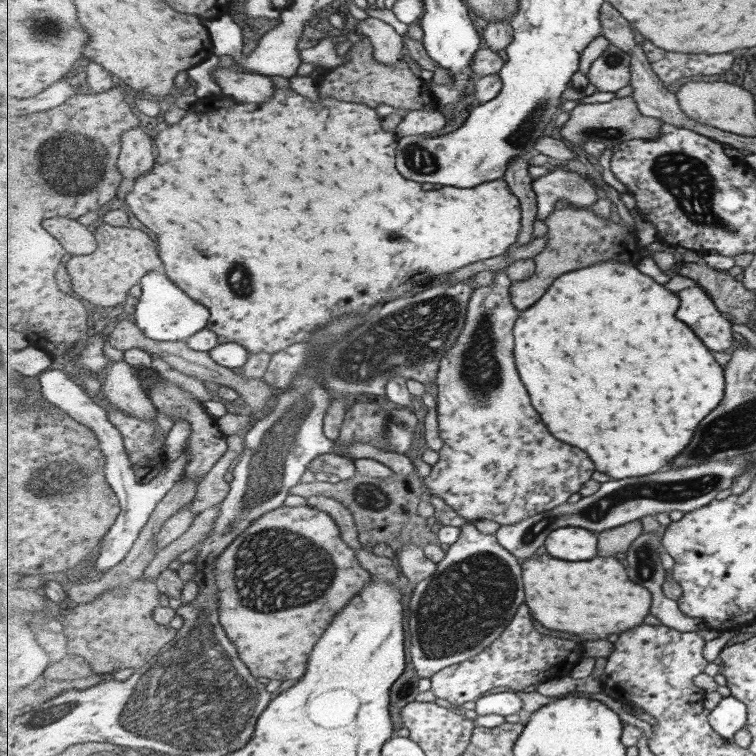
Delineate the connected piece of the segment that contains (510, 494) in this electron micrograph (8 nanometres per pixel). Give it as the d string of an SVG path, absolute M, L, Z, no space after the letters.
M504 270L497 272L496 281L491 286L477 286L471 297L468 308L468 319L465 322L465 328L461 332L458 343L449 349L443 364L441 364L436 386L438 388L438 408L437 421L439 424L439 435L443 440L443 446L439 450L440 461L431 468L431 472L425 477L424 484L426 494L436 494L439 498L446 500L446 503L454 508L463 518L475 522L476 520L493 520L500 526L507 524L517 524L523 522L536 514L553 510L562 504L565 504L573 494L577 494L591 480L593 472L595 472L595 464L589 458L587 452L583 452L577 446L565 444L561 440L557 440L555 436L551 436L551 432L547 430L547 426L543 424L539 412L531 406L531 398L529 392L525 388L525 384L521 382L521 376L517 372L517 364L515 364L516 354L516 336L514 335L514 327L517 320L520 319L521 310L513 304L512 297L514 295L514 288L511 285L511 278Z

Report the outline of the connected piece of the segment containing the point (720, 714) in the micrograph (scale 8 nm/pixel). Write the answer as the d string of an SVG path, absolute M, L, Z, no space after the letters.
M735 696L724 698L708 715L713 729L724 738L733 740L733 736L746 728L748 707Z

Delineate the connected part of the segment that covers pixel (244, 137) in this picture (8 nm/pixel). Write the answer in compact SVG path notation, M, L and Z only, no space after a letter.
M276 89L277 94L273 95L269 104L243 104L243 102L237 102L233 98L225 98L219 108L213 108L209 106L205 112L197 112L197 110L187 110L187 118L181 120L177 126L169 125L167 130L162 130L161 134L154 138L154 145L159 150L159 158L157 158L157 164L155 168L150 170L147 175L135 180L132 192L130 192L125 198L125 204L129 206L133 215L139 218L147 228L151 228L156 238L159 238L158 253L160 254L161 261L164 265L166 275L175 281L175 284L182 288L189 296L193 297L193 300L199 300L201 304L204 304L209 308L211 312L211 322L208 324L209 331L213 331L219 335L219 342L225 344L226 342L236 342L241 346L244 346L249 351L249 354L257 354L258 352L268 352L269 354L277 354L286 348L292 347L294 344L305 342L313 334L317 332L319 328L331 324L335 318L339 318L341 314L349 314L349 312L355 312L355 314L369 314L375 306L371 304L379 304L381 300L395 300L395 298L401 298L405 294L409 294L415 286L425 286L428 283L433 282L436 278L443 276L443 274L450 274L455 272L468 264L476 263L477 261L487 260L496 256L505 255L509 253L517 241L520 240L520 234L523 230L522 225L522 204L520 198L512 192L512 189L504 179L493 180L493 182L481 184L474 188L453 188L443 187L439 190L423 190L421 184L413 182L413 180L407 180L399 174L399 170L395 168L396 152L398 149L399 138L395 131L385 131L381 126L381 117L375 108L371 108L367 104L349 103L342 100L332 98L332 96L326 96L325 98L319 97L319 100L315 103L311 102L309 98L297 94L292 89Z

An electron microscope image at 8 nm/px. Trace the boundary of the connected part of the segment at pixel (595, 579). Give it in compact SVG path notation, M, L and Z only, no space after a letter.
M545 554L545 556L535 556L531 560L525 560L523 572L525 572L527 604L533 616L543 624L544 628L551 628L553 631L571 632L575 636L583 636L585 641L599 640L599 638L609 638L611 634L623 634L631 628L641 626L651 612L653 594L641 584L635 584L629 578L625 566L617 558L593 558L585 562L567 562Z

